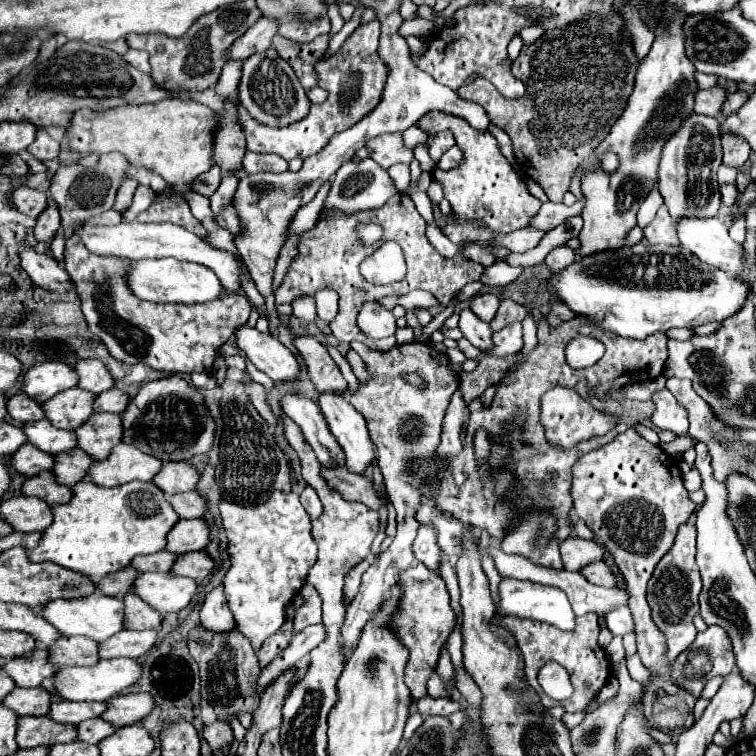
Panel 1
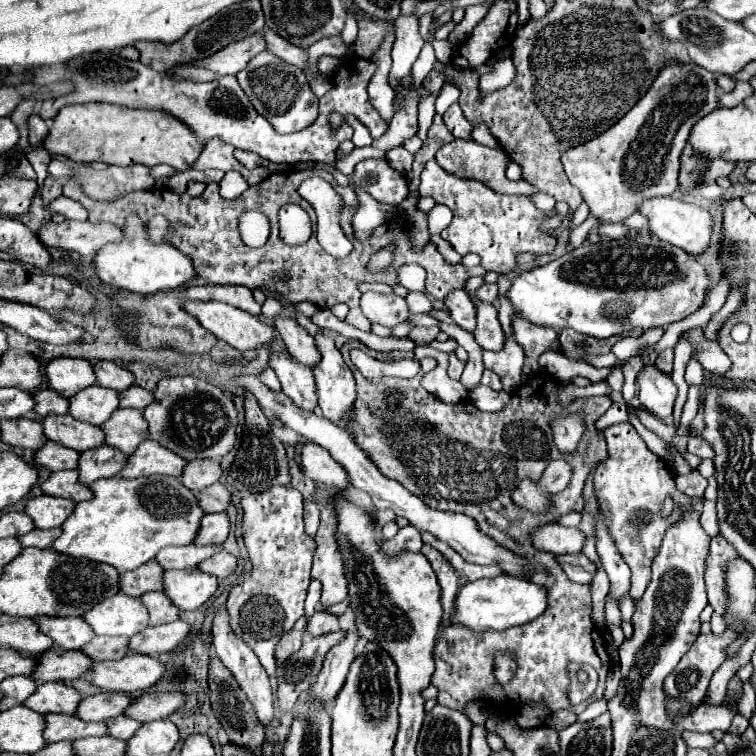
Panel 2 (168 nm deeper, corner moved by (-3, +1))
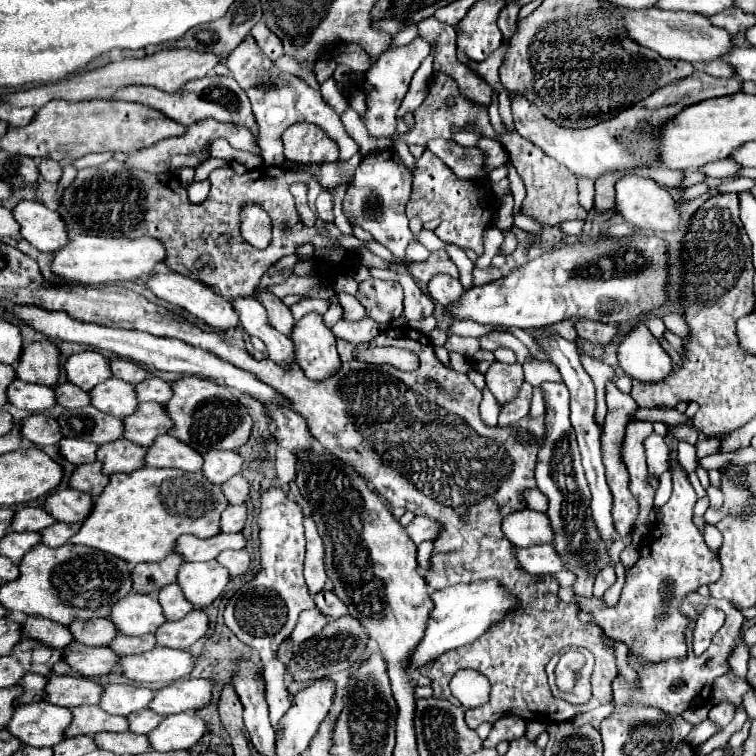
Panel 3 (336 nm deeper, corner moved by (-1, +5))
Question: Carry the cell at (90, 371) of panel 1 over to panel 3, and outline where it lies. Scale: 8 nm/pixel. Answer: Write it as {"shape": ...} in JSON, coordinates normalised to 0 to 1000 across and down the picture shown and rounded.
{"shape":[[[159,472],[148,475],[148,493],[151,493],[151,499],[169,504],[175,509],[183,509],[196,496],[196,491],[185,480],[177,480],[172,475],[159,475]]]}

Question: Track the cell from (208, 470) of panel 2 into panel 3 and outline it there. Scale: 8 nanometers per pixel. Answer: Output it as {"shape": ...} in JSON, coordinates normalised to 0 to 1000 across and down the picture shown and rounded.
{"shape":[[[278,597],[270,602],[267,626],[278,639],[299,639],[299,634],[320,623],[323,607],[312,597]]]}

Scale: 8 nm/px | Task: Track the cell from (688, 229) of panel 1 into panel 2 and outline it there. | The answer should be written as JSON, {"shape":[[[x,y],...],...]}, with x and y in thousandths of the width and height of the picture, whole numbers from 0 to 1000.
{"shape":[[[870,261],[870,263],[852,266],[844,279],[860,290],[860,306],[881,321],[889,321],[892,327],[899,327],[918,340],[931,337],[934,329],[939,327],[944,292],[942,292],[942,284],[926,271],[915,271],[899,263],[889,263],[889,261]]]}

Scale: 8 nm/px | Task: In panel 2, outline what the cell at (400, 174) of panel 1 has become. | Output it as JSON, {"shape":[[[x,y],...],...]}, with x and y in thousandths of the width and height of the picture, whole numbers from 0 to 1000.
{"shape":[[[534,194],[516,200],[516,202],[511,205],[511,210],[513,210],[513,216],[516,216],[524,226],[529,226],[529,229],[534,229],[534,231],[540,231],[540,229],[545,226],[545,213],[548,213],[548,208],[545,208]]]}

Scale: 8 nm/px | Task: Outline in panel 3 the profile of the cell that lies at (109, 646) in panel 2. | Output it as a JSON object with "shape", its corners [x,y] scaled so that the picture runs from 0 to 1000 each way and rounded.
{"shape":[[[156,837],[153,845],[146,851],[146,858],[153,861],[159,869],[161,866],[177,866],[177,864],[193,864],[206,856],[204,840],[188,840],[188,843],[172,843]]]}

